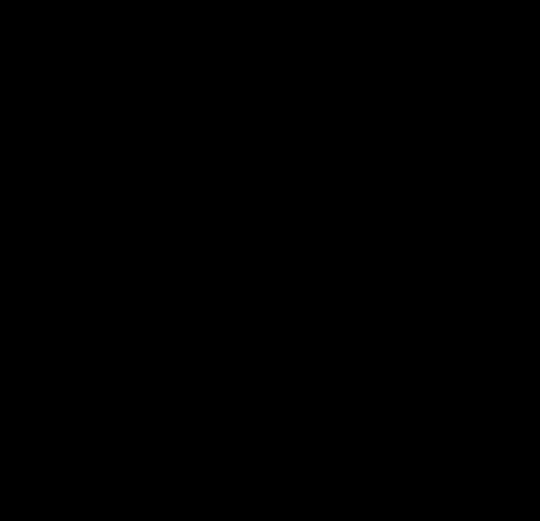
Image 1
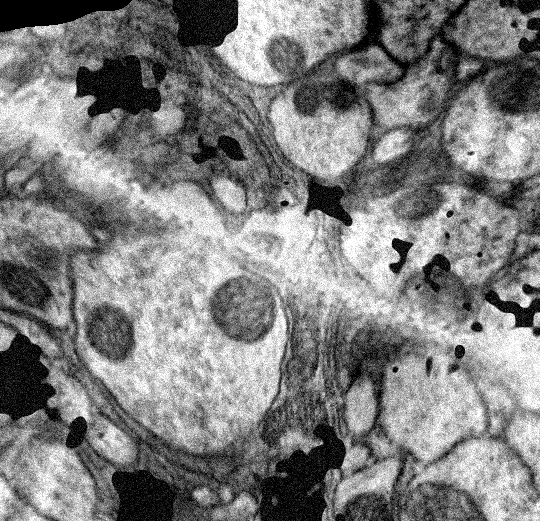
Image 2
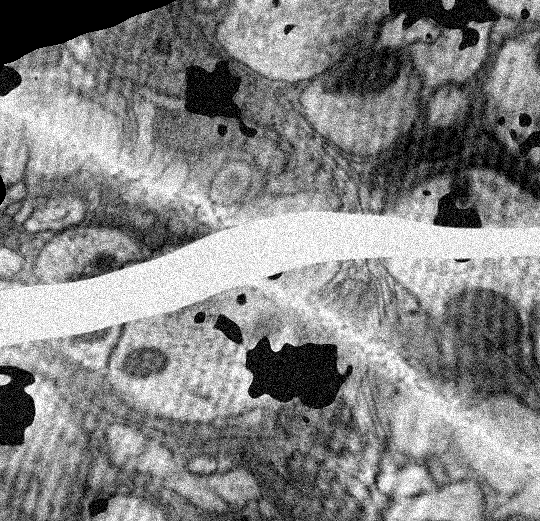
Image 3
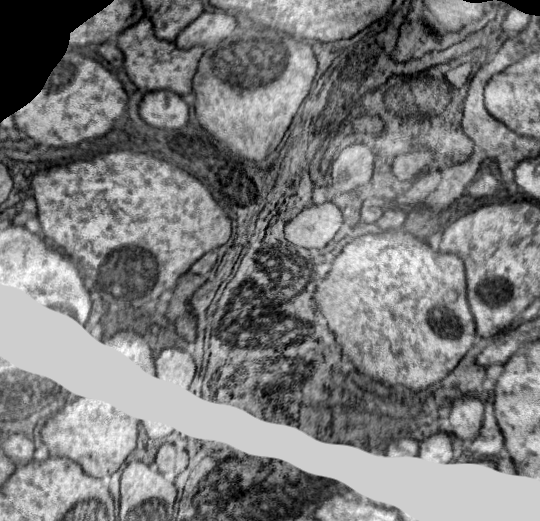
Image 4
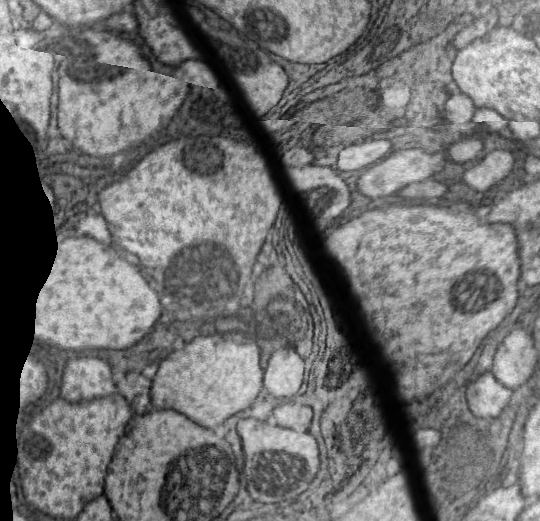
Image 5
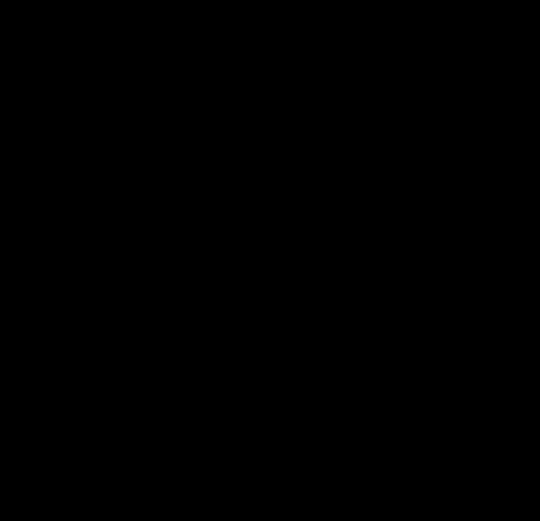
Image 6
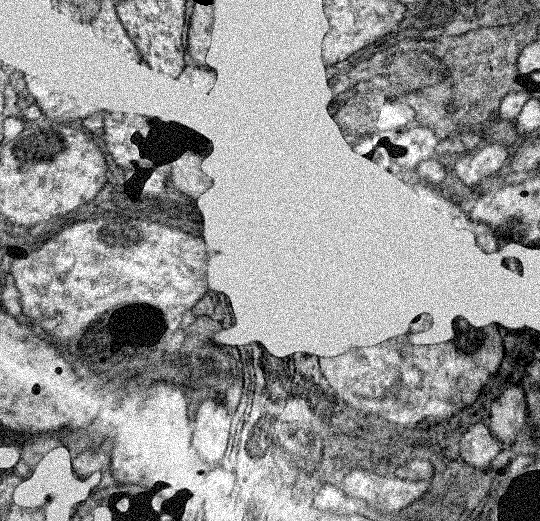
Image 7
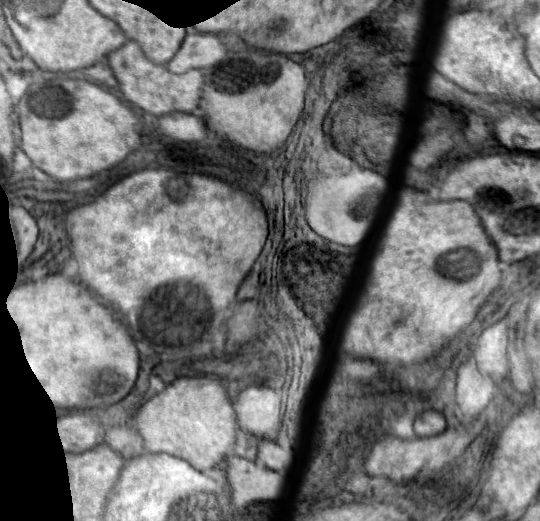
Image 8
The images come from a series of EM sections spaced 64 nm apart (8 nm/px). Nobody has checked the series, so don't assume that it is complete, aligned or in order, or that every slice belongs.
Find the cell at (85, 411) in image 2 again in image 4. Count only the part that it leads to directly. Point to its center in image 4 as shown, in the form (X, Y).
(467, 417)

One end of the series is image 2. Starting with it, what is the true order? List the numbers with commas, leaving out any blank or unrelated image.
2, 5, 7, 8, 3, 4

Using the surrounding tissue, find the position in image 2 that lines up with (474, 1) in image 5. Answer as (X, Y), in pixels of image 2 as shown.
(77, 39)

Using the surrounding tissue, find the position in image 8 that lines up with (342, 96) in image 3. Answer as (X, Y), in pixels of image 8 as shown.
(267, 86)

